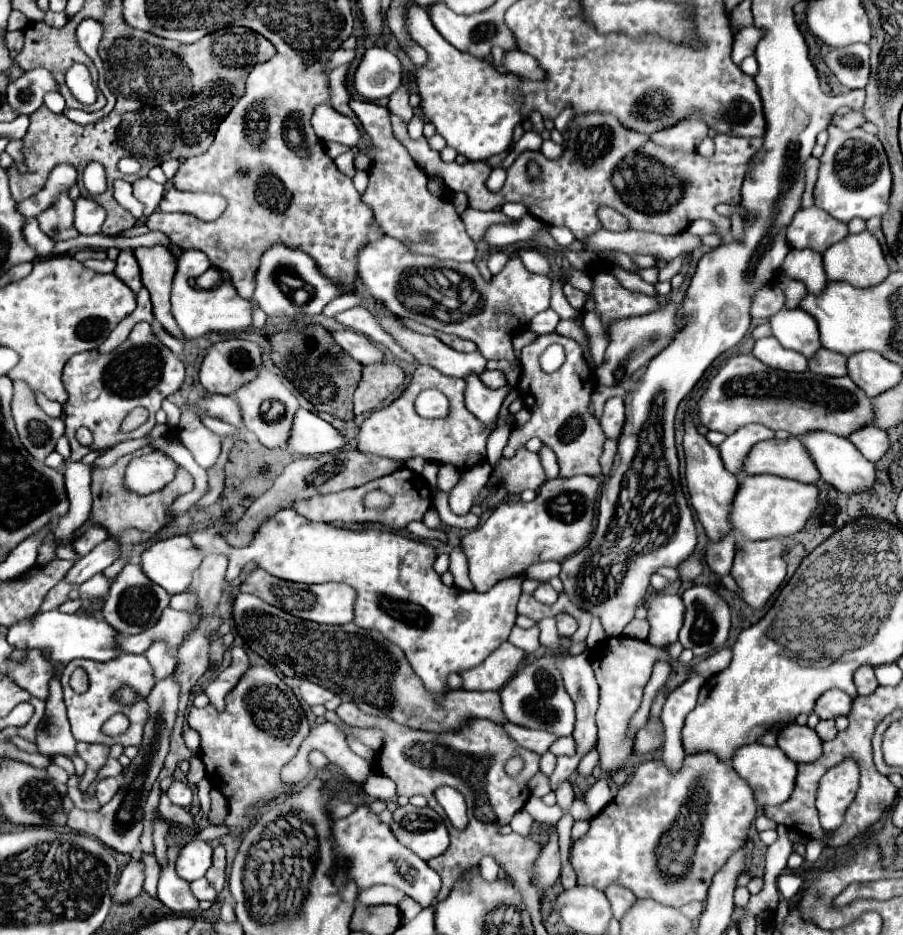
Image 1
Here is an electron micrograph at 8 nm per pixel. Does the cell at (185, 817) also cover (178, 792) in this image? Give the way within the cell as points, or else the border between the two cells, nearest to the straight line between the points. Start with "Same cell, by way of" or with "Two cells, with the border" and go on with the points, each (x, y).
Two cells, with the border (166, 792), (166, 795), (168, 795), (170, 801), (174, 803), (174, 805), (179, 805), (180, 807), (189, 809)

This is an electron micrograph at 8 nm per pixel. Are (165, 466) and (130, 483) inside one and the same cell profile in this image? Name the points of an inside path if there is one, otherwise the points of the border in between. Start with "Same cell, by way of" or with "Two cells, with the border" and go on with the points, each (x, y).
Same cell, by way of (148, 469)

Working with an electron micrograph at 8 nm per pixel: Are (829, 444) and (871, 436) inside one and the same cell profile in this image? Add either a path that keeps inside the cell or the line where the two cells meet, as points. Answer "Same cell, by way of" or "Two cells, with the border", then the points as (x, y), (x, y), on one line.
Two cells, with the border (848, 438), (858, 448), (858, 451), (860, 451), (860, 453), (864, 455), (866, 459), (869, 459), (870, 461), (873, 461), (876, 464)

